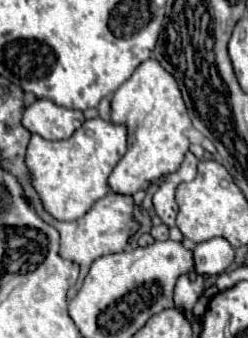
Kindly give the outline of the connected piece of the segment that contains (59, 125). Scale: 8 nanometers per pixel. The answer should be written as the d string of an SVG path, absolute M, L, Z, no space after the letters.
M35 99L23 113L23 127L43 139L67 139L83 121L81 111L57 107L49 99Z

